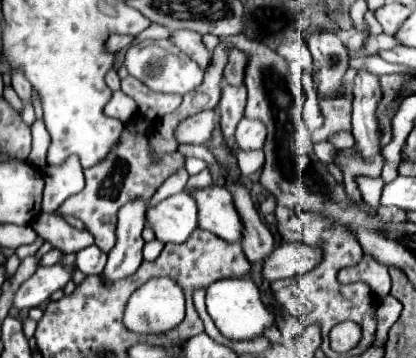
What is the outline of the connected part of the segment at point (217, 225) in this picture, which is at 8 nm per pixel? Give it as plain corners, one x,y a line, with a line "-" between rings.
208,186
202,190
190,192
196,198
200,210
200,228
216,234
218,238
240,244
244,236
242,218
234,206
232,192
224,186

